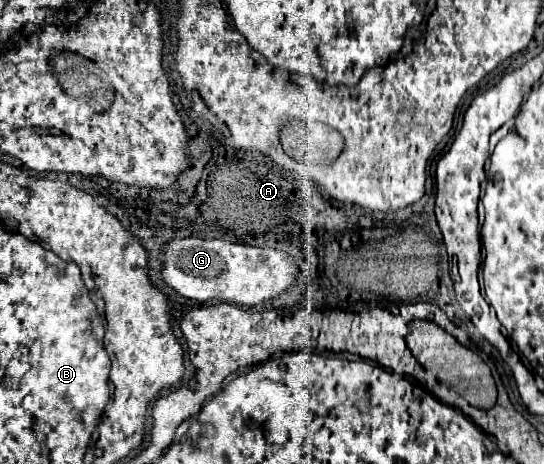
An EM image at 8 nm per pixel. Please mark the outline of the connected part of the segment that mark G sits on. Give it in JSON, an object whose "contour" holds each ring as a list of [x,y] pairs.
{"contour":[[[186,237],[174,239],[164,249],[164,281],[182,297],[200,303],[232,303],[240,307],[254,307],[288,291],[300,275],[296,259],[280,249],[254,247],[230,243],[220,239]]]}

